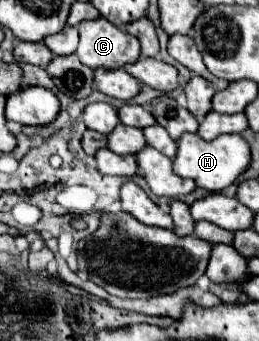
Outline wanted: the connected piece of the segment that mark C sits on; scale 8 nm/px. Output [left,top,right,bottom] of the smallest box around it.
[77,17,139,69]

